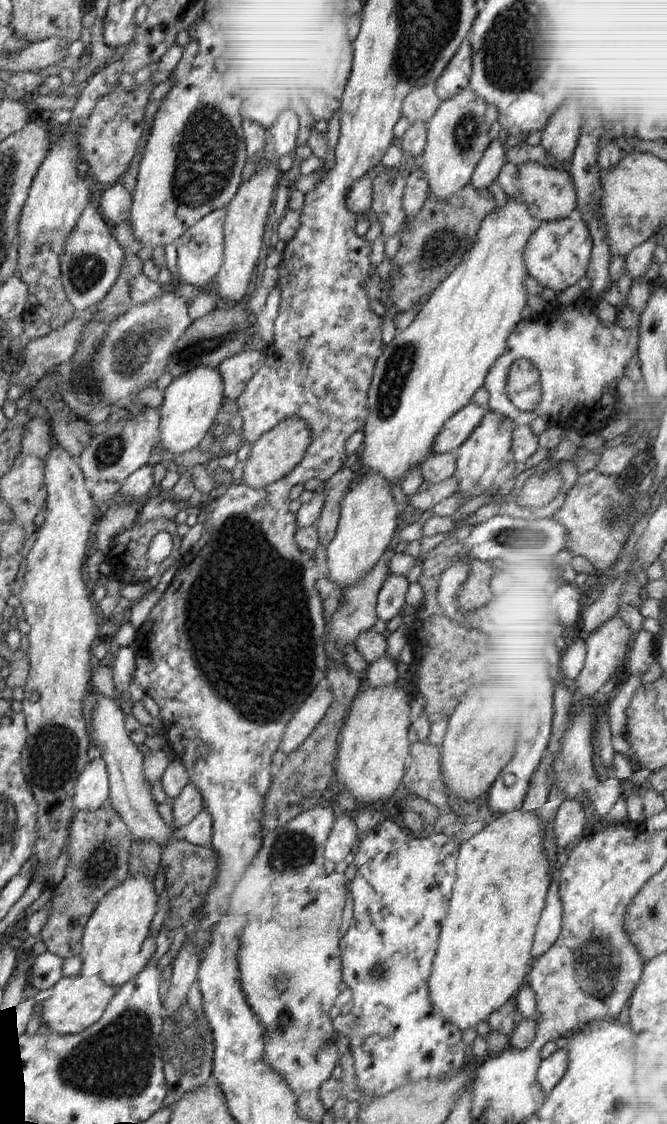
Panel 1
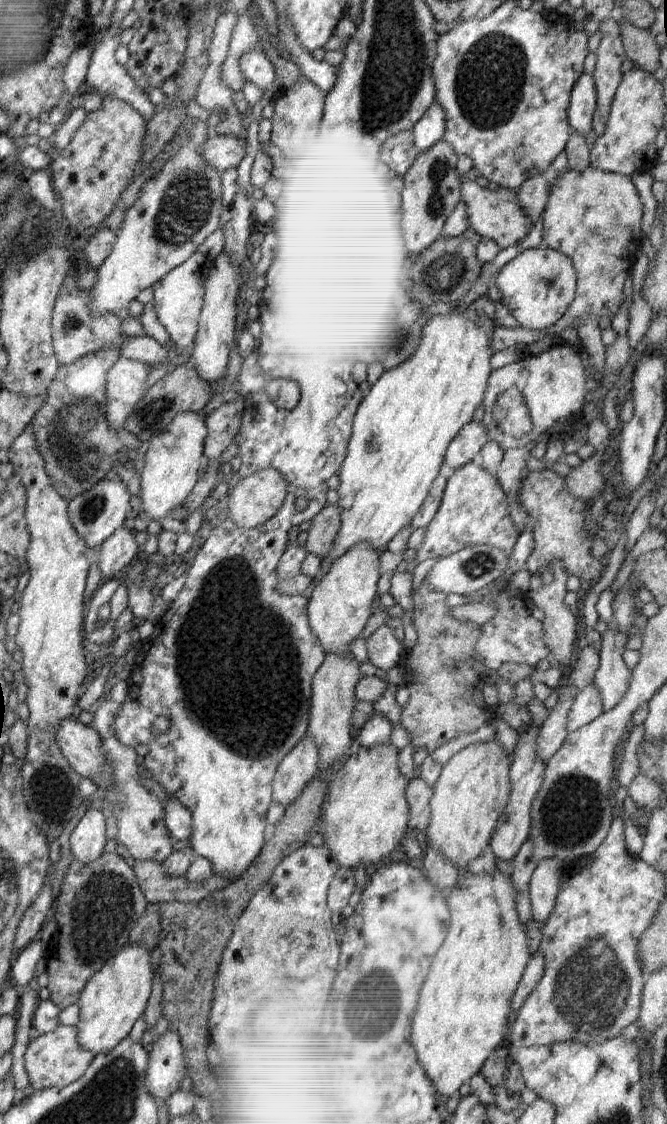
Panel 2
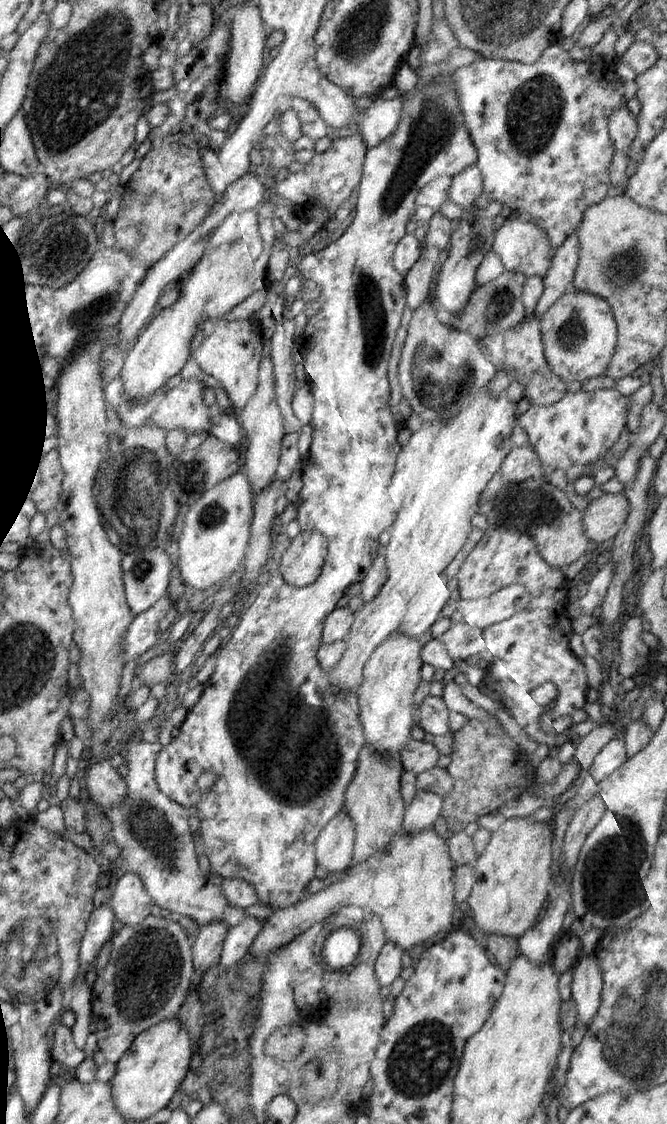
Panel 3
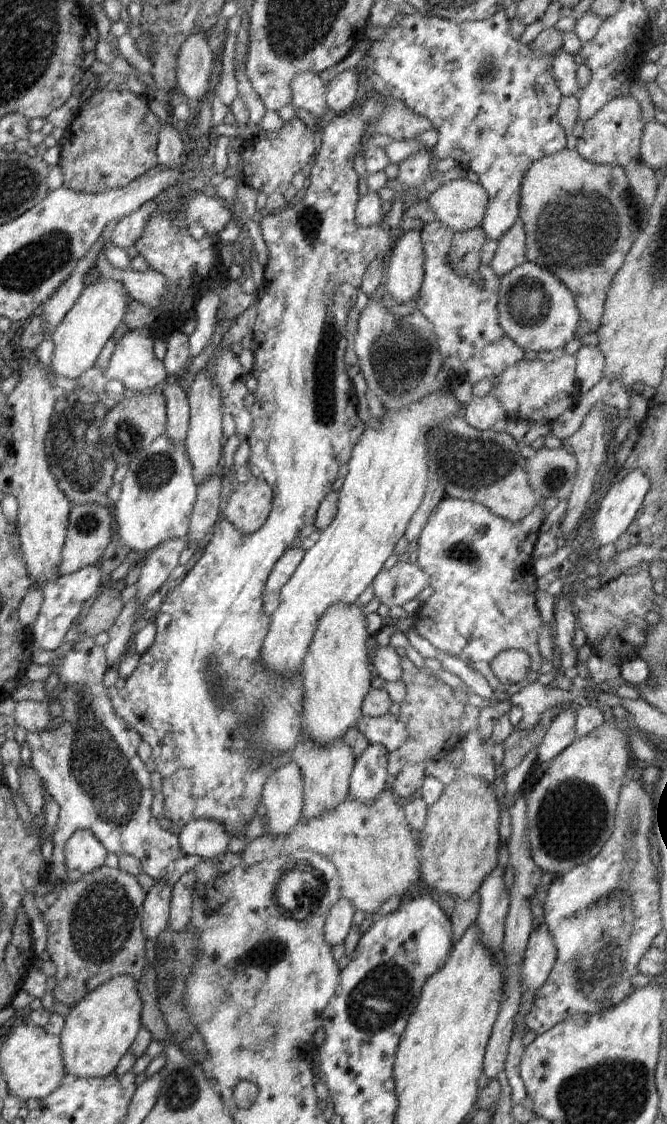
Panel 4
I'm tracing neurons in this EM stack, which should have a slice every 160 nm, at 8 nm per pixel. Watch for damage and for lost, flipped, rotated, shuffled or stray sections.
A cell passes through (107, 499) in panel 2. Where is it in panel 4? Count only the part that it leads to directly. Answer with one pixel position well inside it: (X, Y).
(89, 530)

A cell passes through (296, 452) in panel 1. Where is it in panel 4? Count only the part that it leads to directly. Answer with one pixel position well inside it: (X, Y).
(248, 507)

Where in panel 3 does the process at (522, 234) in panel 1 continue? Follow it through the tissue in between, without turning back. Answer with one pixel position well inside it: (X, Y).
(424, 520)

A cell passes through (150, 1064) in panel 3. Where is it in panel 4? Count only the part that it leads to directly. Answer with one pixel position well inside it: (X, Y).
(100, 1029)

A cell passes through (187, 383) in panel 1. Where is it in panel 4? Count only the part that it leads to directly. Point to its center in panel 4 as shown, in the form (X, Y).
(157, 502)

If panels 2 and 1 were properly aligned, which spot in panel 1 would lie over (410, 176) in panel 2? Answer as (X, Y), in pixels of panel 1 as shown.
(431, 140)

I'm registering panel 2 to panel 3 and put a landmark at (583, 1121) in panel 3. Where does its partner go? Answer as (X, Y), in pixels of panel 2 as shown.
(539, 1060)

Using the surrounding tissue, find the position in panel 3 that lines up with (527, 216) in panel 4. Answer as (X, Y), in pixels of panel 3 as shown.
(571, 255)

